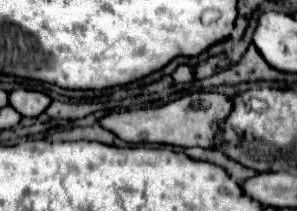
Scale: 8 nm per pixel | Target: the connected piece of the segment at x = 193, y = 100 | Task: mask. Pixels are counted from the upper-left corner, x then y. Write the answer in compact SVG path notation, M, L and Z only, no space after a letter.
M194 92L186 94L178 100L172 100L158 108L138 108L138 110L126 110L126 112L112 112L98 120L98 124L112 134L116 134L120 140L130 144L144 144L144 142L156 142L156 144L172 144L180 148L188 146L202 146L212 148L214 134L218 130L218 124L222 122L222 116L230 110L230 100L216 92Z

